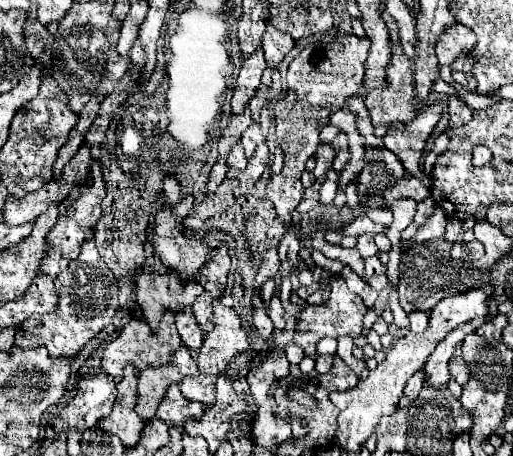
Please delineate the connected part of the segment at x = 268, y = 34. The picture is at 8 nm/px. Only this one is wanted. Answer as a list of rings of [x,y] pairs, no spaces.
[[[267,22],[267,30],[263,34],[263,52],[265,52],[265,60],[273,62],[275,66],[289,54],[289,50],[295,46],[293,38],[289,34],[283,34],[279,30],[275,30],[275,26],[271,26]]]

